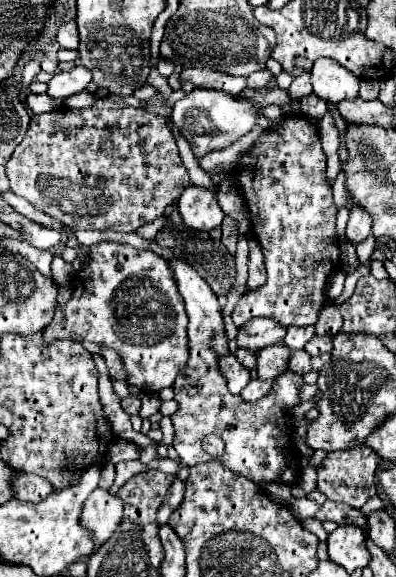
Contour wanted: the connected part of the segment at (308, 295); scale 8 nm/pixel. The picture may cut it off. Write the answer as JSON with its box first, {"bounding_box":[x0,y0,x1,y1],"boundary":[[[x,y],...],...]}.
{"bounding_box":[233,116,341,328],"boundary":[[[291,116],[285,118],[283,124],[263,132],[249,156],[243,158],[241,170],[237,172],[237,182],[243,188],[253,232],[265,254],[267,282],[237,302],[233,310],[235,326],[239,328],[251,318],[259,316],[273,318],[285,328],[317,324],[321,310],[331,304],[331,298],[327,296],[327,280],[331,272],[341,266],[341,248],[337,244],[335,230],[337,208],[333,202],[331,186],[327,184],[325,154],[317,130],[311,128],[303,116]]]}

